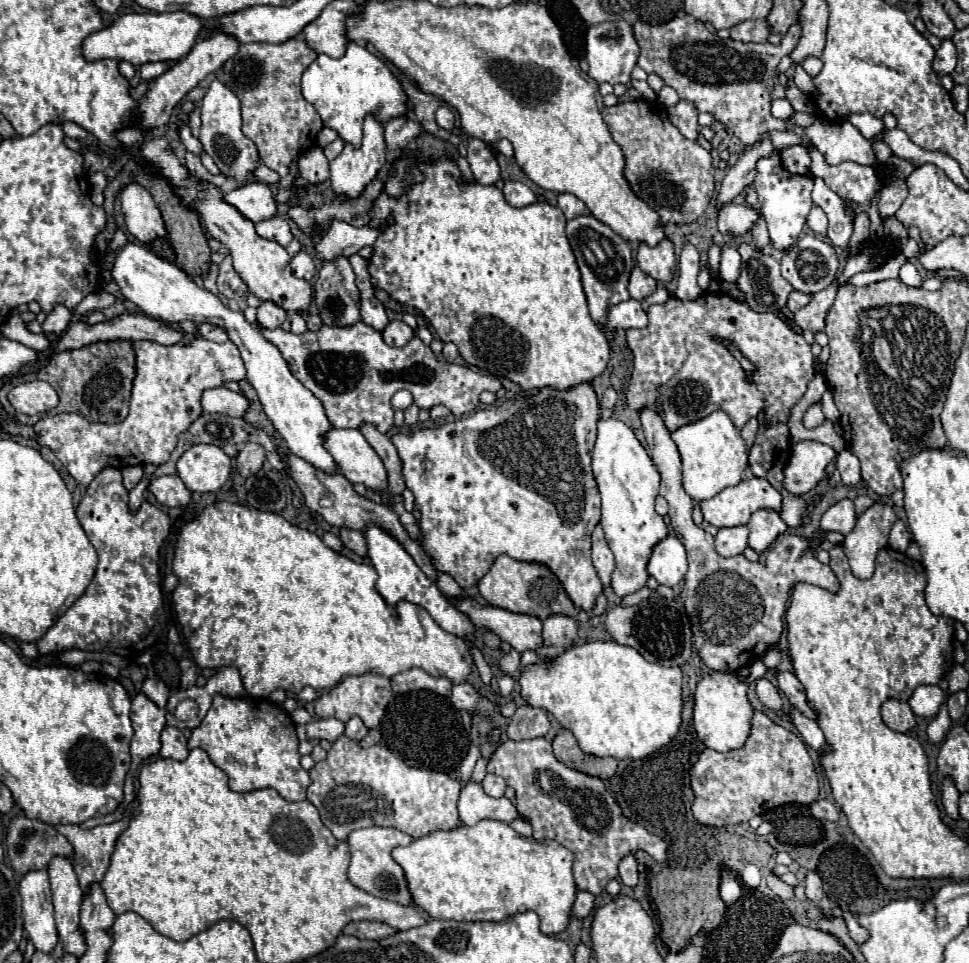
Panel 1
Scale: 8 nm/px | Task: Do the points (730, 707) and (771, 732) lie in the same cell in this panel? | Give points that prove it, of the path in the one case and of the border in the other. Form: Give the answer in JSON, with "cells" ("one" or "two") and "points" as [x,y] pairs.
{"cells":"two","points":[[705,748],[711,748],[713,751],[719,753],[731,752],[732,750],[743,748],[750,733],[751,719],[755,711]]}

